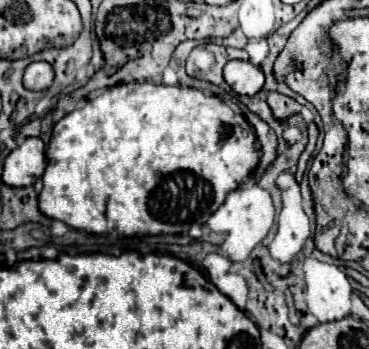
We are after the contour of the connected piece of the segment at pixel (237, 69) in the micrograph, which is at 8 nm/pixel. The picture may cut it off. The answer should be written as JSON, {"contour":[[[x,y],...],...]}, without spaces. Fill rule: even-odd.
{"contour":[[[230,60],[224,66],[224,80],[236,94],[246,94],[246,96],[254,96],[264,86],[262,70],[244,60]]]}

